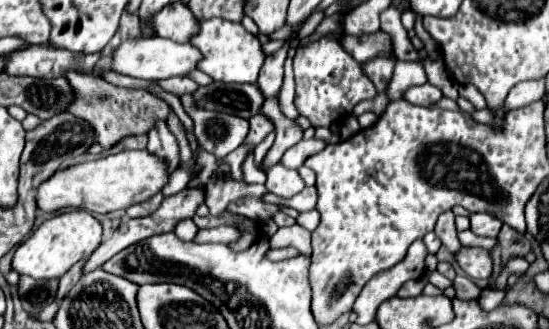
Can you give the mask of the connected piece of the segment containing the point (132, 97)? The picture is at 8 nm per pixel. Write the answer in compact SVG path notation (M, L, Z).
M75 70L65 72L65 78L69 80L75 100L69 106L69 112L75 116L81 116L97 128L97 140L105 150L111 150L115 144L119 144L127 136L139 136L139 134L149 134L151 128L155 128L157 120L167 120L169 116L169 104L147 92L147 90L125 90L117 88L113 84L107 84L95 74L81 74Z

